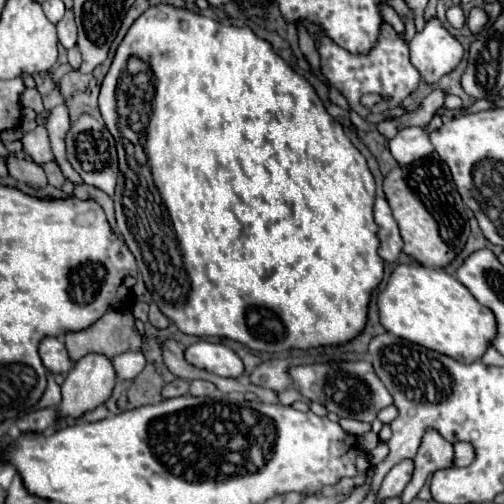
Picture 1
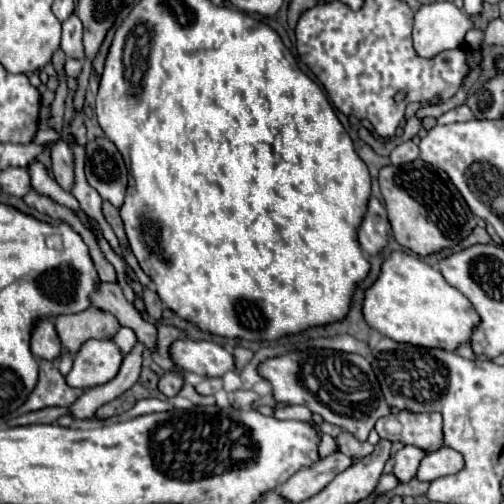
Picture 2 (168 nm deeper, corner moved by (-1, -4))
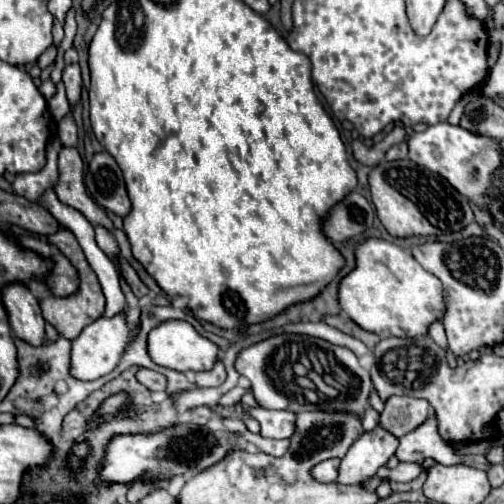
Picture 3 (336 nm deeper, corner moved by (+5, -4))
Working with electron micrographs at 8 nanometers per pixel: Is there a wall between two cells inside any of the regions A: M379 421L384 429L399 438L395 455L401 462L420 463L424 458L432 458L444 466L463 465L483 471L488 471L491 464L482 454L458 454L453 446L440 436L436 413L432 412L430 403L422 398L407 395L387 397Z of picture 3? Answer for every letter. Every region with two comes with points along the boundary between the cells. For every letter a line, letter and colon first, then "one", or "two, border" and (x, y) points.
A: two, border (431, 411), (416, 427), (407, 431), (399, 438)

